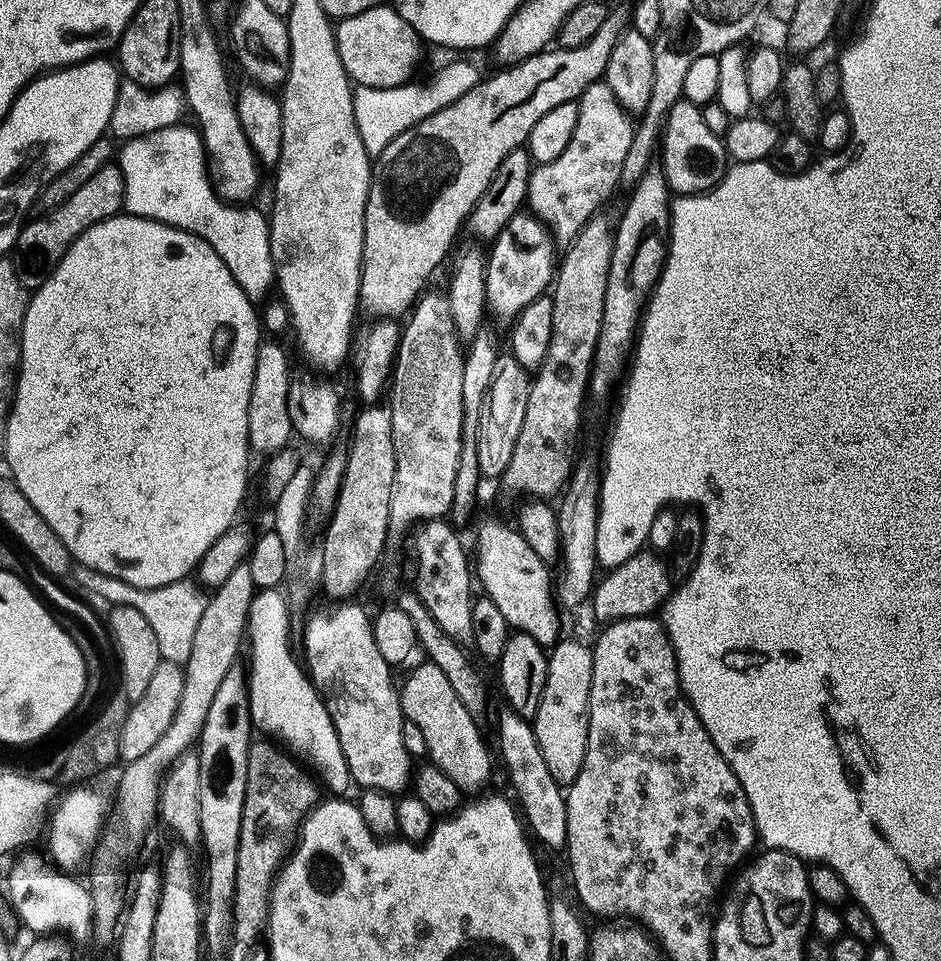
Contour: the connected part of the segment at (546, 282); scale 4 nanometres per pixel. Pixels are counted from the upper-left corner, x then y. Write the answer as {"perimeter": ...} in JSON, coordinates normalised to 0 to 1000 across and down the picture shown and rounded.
{"perimeter":[[[554,223],[540,232],[522,258],[523,262],[521,260],[518,267],[518,322],[522,332],[543,339],[559,318],[576,310],[588,299],[593,282],[593,255],[580,233],[564,223]]]}

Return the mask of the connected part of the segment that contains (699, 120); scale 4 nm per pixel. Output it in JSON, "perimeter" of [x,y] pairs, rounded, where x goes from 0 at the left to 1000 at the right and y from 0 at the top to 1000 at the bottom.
{"perimeter":[[[724,104],[711,117],[710,124],[707,127],[704,140],[706,148],[706,168],[704,174],[707,180],[723,179],[723,196],[721,191],[721,200],[723,204],[744,204],[748,200],[756,200],[761,196],[769,185],[770,179],[776,174],[776,163],[770,154],[770,147],[766,143],[755,137],[755,132],[750,131],[747,122],[747,112],[743,112],[741,108],[734,108],[732,104]]]}

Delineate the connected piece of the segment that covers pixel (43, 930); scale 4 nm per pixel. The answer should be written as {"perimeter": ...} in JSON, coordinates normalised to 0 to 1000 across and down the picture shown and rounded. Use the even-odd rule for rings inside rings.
{"perimeter":[[[22,890],[22,895],[14,901],[6,925],[11,940],[24,965],[27,961],[32,969],[38,970],[34,972],[43,976],[51,976],[56,972],[71,972],[78,979],[97,979],[100,974],[97,927],[90,921],[88,924],[77,913],[80,911],[61,905],[50,894],[47,896],[43,891],[24,891]]]}

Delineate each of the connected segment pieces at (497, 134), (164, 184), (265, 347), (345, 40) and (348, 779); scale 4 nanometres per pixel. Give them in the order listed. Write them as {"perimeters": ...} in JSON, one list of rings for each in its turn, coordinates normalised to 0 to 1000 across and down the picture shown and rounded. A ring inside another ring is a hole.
{"perimeters":[[[[651,7],[646,14],[644,23],[640,31],[635,31],[629,37],[627,44],[623,44],[616,50],[597,50],[592,49],[590,52],[573,54],[570,58],[564,58],[562,62],[556,62],[550,68],[541,70],[539,73],[531,73],[528,79],[523,79],[509,86],[506,92],[499,94],[494,101],[489,102],[487,106],[480,107],[477,111],[471,112],[465,119],[459,120],[453,127],[433,136],[431,139],[425,140],[410,154],[407,160],[401,165],[394,194],[394,201],[390,210],[390,229],[389,243],[387,245],[387,275],[386,275],[386,293],[383,297],[384,319],[400,329],[401,332],[425,333],[427,329],[433,330],[440,322],[446,309],[454,301],[453,296],[460,287],[461,283],[471,275],[472,271],[479,265],[484,257],[484,250],[493,234],[501,228],[502,221],[506,216],[512,203],[516,202],[521,189],[524,188],[525,181],[533,173],[533,169],[540,164],[544,158],[556,155],[562,146],[563,139],[566,138],[567,132],[582,119],[586,114],[591,114],[593,110],[610,108],[617,104],[627,89],[639,86],[645,80],[646,69],[648,67],[648,56],[652,56],[652,48],[658,44],[670,25],[668,9]]],[[[188,131],[168,135],[168,139],[155,139],[146,146],[137,146],[128,158],[125,174],[134,185],[132,215],[135,224],[149,225],[153,229],[166,229],[182,237],[192,237],[213,250],[218,250],[237,268],[244,285],[257,298],[269,314],[277,314],[288,306],[293,296],[293,278],[289,267],[289,235],[284,224],[271,221],[268,214],[243,214],[234,207],[223,182],[221,160],[217,156],[216,140],[207,132]]],[[[277,357],[270,406],[267,407],[266,414],[265,465],[271,471],[274,469],[283,475],[290,475],[309,463],[308,456],[311,457],[313,451],[307,422],[311,394],[312,386],[306,380],[305,368],[293,358]]],[[[420,7],[389,10],[380,19],[360,22],[356,30],[359,56],[375,88],[393,92],[426,92],[446,67],[448,40]]],[[[279,613],[272,619],[267,629],[264,640],[264,677],[266,676],[266,691],[264,690],[266,741],[271,759],[276,759],[292,768],[294,771],[302,770],[302,775],[307,784],[316,789],[326,800],[329,800],[345,818],[345,821],[354,829],[369,829],[376,813],[372,805],[371,794],[368,793],[367,781],[363,780],[363,772],[355,755],[354,747],[349,739],[340,720],[337,719],[328,700],[324,694],[315,687],[308,672],[308,664],[311,663],[309,653],[309,641],[305,631],[303,619],[296,613]]]]}

